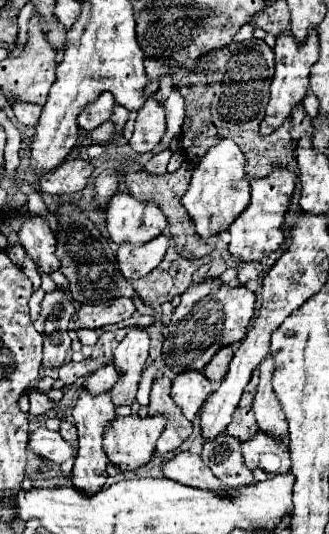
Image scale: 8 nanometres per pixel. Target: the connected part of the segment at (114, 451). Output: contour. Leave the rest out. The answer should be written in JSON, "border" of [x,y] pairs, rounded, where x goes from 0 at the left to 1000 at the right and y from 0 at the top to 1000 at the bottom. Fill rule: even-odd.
{"border":[[[356,781],[337,788],[331,803],[319,807],[313,841],[331,856],[331,867],[362,875],[368,886],[410,882],[453,867],[477,822],[502,803],[502,781]]]}

